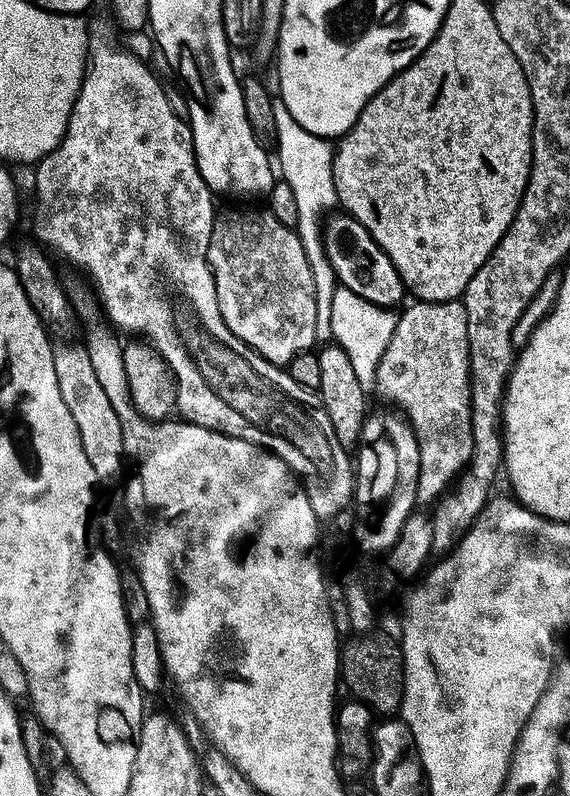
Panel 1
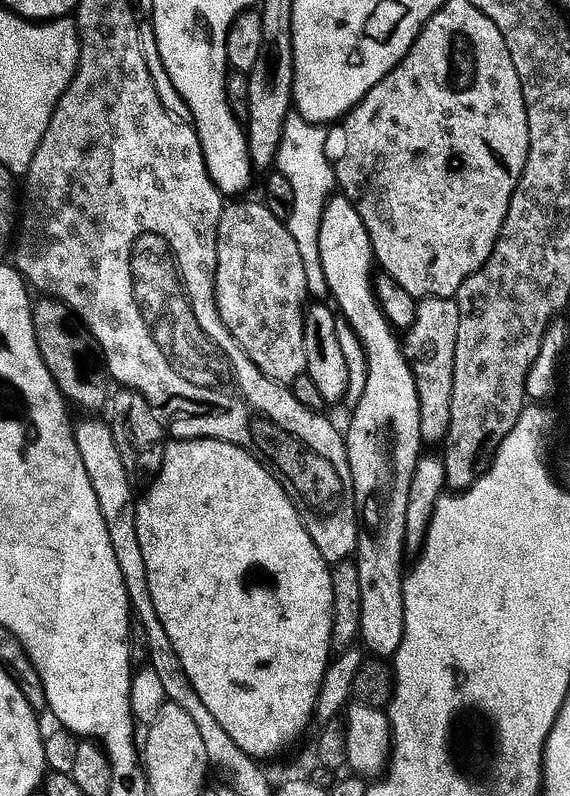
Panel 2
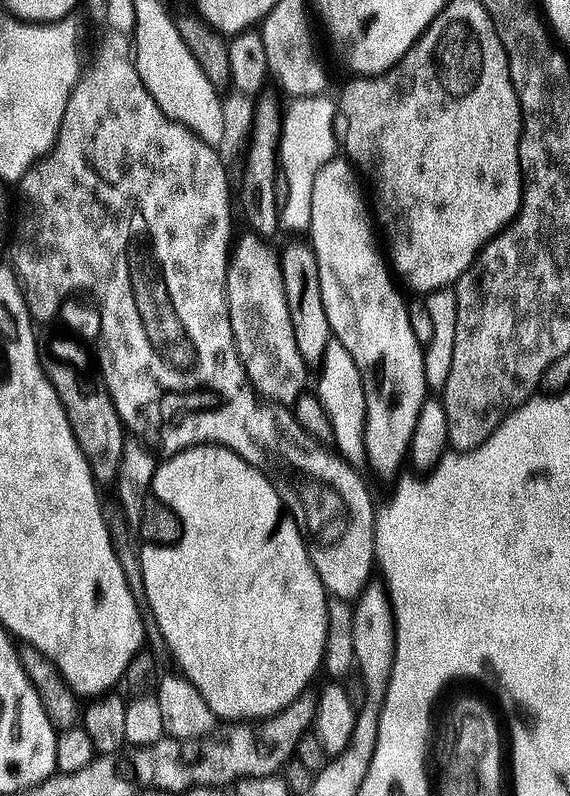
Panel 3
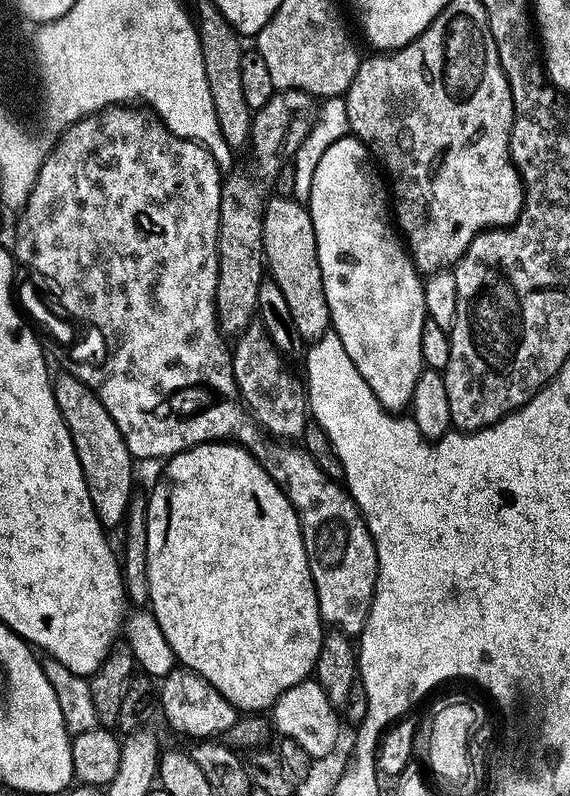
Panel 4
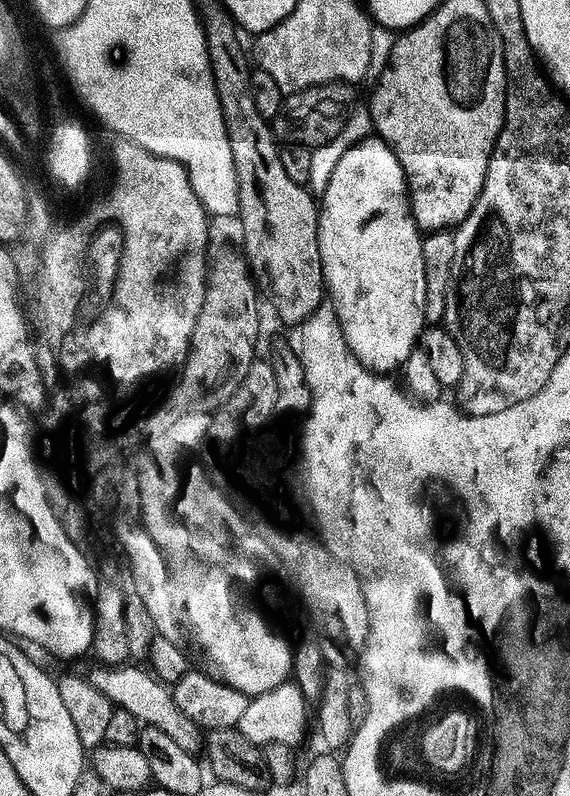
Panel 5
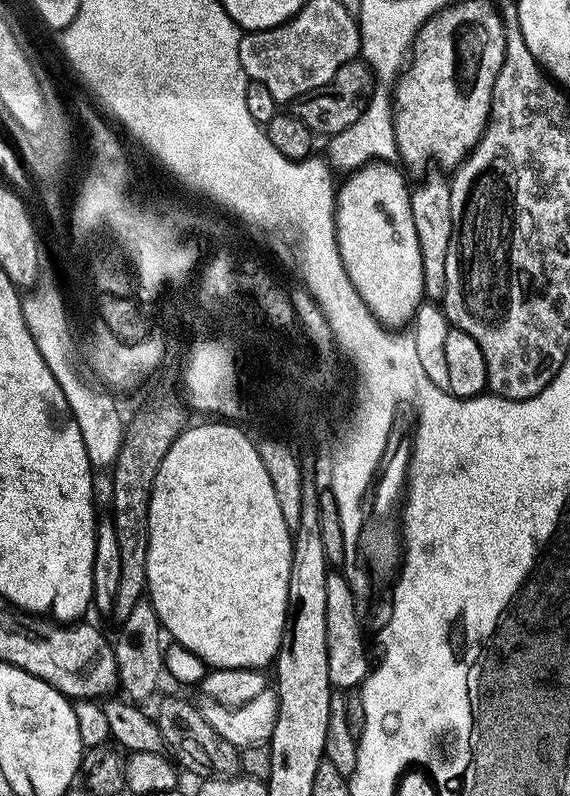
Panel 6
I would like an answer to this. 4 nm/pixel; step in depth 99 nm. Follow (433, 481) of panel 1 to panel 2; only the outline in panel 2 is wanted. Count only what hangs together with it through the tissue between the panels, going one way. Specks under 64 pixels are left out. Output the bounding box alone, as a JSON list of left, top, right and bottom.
[403,296,458,445]

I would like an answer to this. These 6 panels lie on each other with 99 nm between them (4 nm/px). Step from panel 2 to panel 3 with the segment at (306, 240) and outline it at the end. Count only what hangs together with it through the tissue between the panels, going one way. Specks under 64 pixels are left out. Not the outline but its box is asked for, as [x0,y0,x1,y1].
[280,95,338,233]

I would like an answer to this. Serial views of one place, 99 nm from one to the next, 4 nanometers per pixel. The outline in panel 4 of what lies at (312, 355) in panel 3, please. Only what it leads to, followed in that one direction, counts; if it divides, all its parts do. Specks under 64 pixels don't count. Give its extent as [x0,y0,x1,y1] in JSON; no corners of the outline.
[264,199,332,342]

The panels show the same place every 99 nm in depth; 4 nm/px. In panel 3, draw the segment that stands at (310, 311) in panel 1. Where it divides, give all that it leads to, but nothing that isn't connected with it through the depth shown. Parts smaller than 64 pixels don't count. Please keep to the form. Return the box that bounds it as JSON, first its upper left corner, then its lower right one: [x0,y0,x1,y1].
[228,234,310,406]

